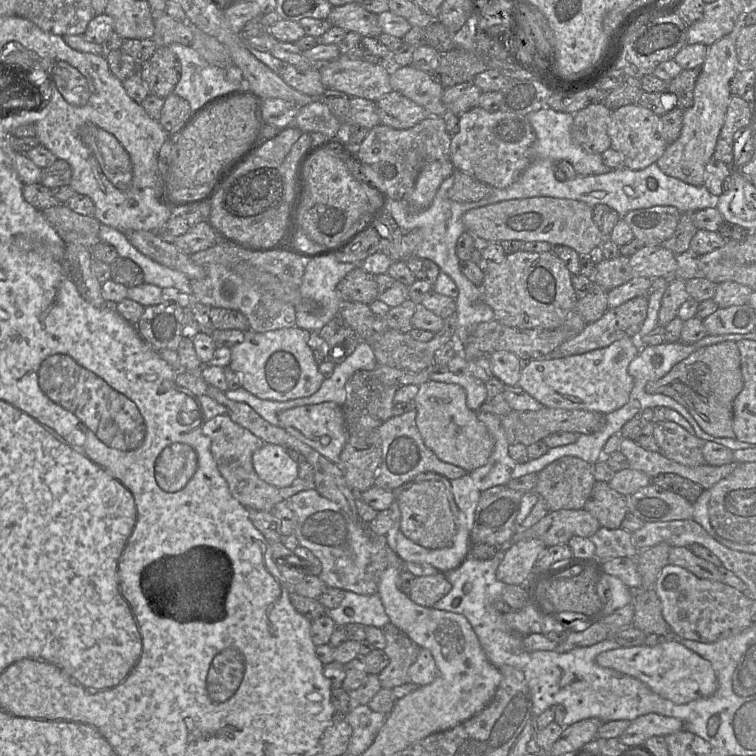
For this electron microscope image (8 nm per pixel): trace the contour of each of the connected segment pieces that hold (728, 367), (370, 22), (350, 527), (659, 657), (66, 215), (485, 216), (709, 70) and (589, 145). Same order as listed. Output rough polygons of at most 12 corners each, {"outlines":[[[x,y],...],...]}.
{"outlines":[[[734,341],[696,350],[648,394],[674,399],[705,433],[736,438]],[[356,2],[335,6],[327,20],[361,37],[379,37],[378,15]],[[316,489],[285,501],[327,587],[376,594],[386,536]],[[673,640],[595,662],[675,704],[718,688],[711,663]],[[63,204],[42,213],[65,243],[91,249],[101,223]],[[571,199],[505,200],[466,211],[490,243],[544,241],[589,255],[605,239],[592,207]],[[735,34],[708,46],[678,138],[656,164],[704,186],[741,69]],[[593,103],[574,114],[571,138],[589,153],[611,147],[611,111]]]}

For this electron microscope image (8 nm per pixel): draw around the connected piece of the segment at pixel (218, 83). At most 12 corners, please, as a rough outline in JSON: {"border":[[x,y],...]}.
{"border":[[169,46],[181,75],[174,93],[195,112],[241,87],[192,47]]}

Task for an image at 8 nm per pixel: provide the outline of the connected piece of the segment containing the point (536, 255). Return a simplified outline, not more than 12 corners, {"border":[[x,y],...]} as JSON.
{"border":[[552,250],[483,264],[482,301],[499,323],[557,329],[576,310]]}

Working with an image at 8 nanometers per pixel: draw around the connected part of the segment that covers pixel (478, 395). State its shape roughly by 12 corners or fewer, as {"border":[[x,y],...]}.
{"border":[[436,369],[430,379],[461,386],[467,407],[478,410],[486,399],[485,383],[472,373]]}

